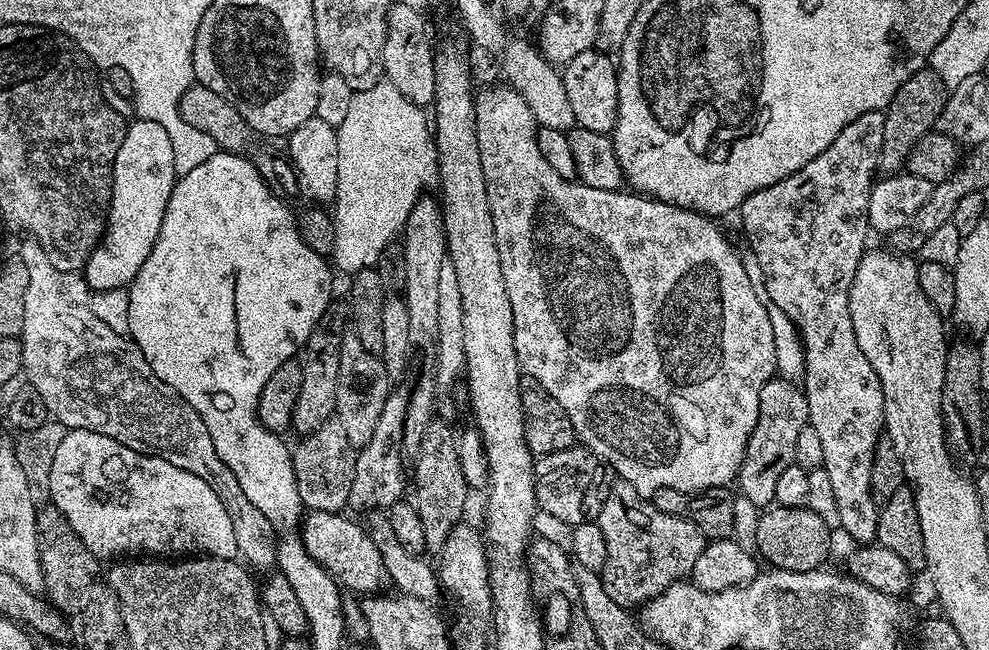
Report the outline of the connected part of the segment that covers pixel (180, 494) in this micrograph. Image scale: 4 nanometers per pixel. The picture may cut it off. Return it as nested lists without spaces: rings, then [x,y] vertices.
[[[77,428],[65,431],[50,466],[47,499],[51,507],[62,510],[74,534],[78,534],[86,550],[98,558],[136,558],[141,554],[148,558],[176,558],[181,554],[203,554],[236,560],[238,556],[230,514],[226,514],[222,498],[210,490],[206,481],[198,478],[198,474],[190,474],[190,470],[166,462],[161,456],[135,452],[97,432]]]

